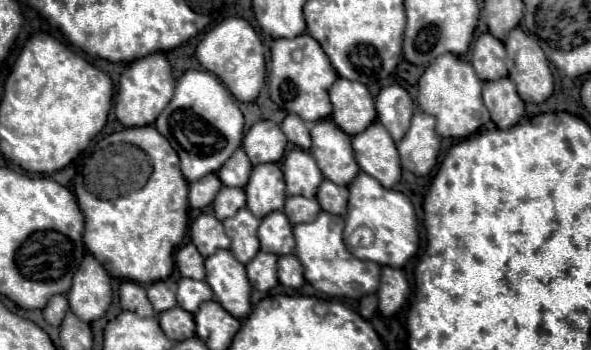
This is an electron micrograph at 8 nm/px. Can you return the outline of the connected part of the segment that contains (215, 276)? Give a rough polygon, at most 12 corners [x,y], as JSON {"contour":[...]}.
{"contour":[[229,249],[205,259],[215,299],[233,313],[251,311],[245,265]]}

